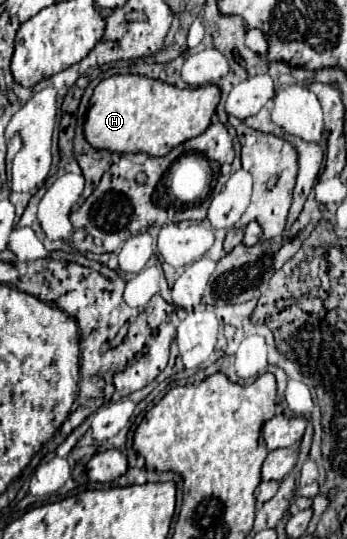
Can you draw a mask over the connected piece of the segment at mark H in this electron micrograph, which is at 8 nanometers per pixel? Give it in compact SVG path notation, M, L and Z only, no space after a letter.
M113 75L95 87L83 135L95 149L163 157L173 147L201 135L209 127L219 97L221 93L215 85L179 89L141 75Z

